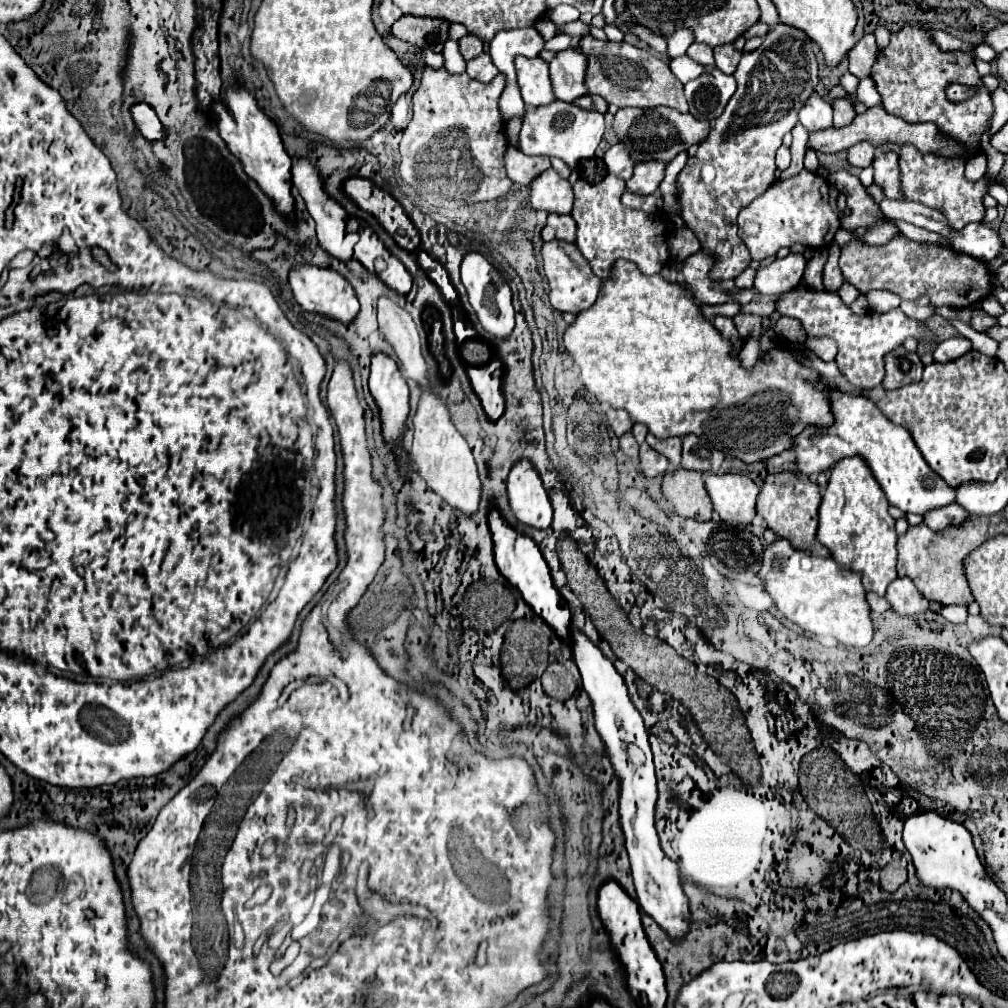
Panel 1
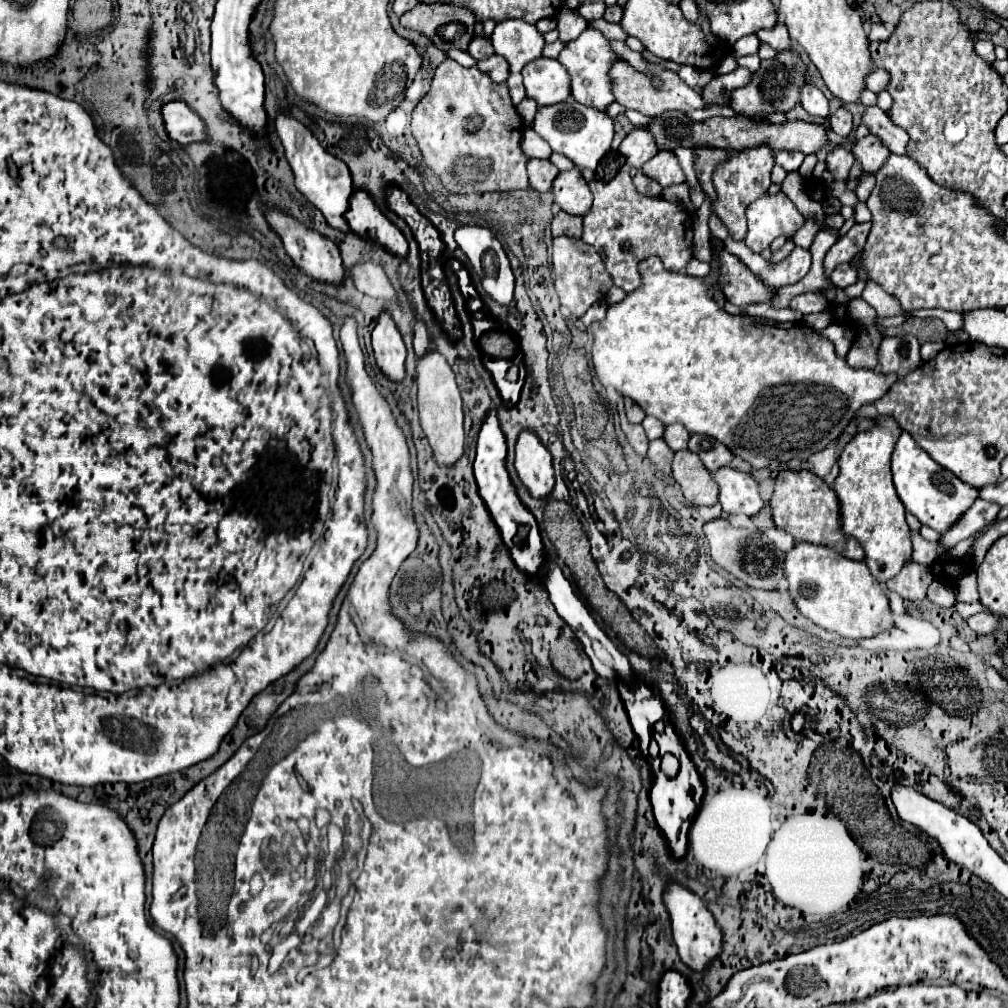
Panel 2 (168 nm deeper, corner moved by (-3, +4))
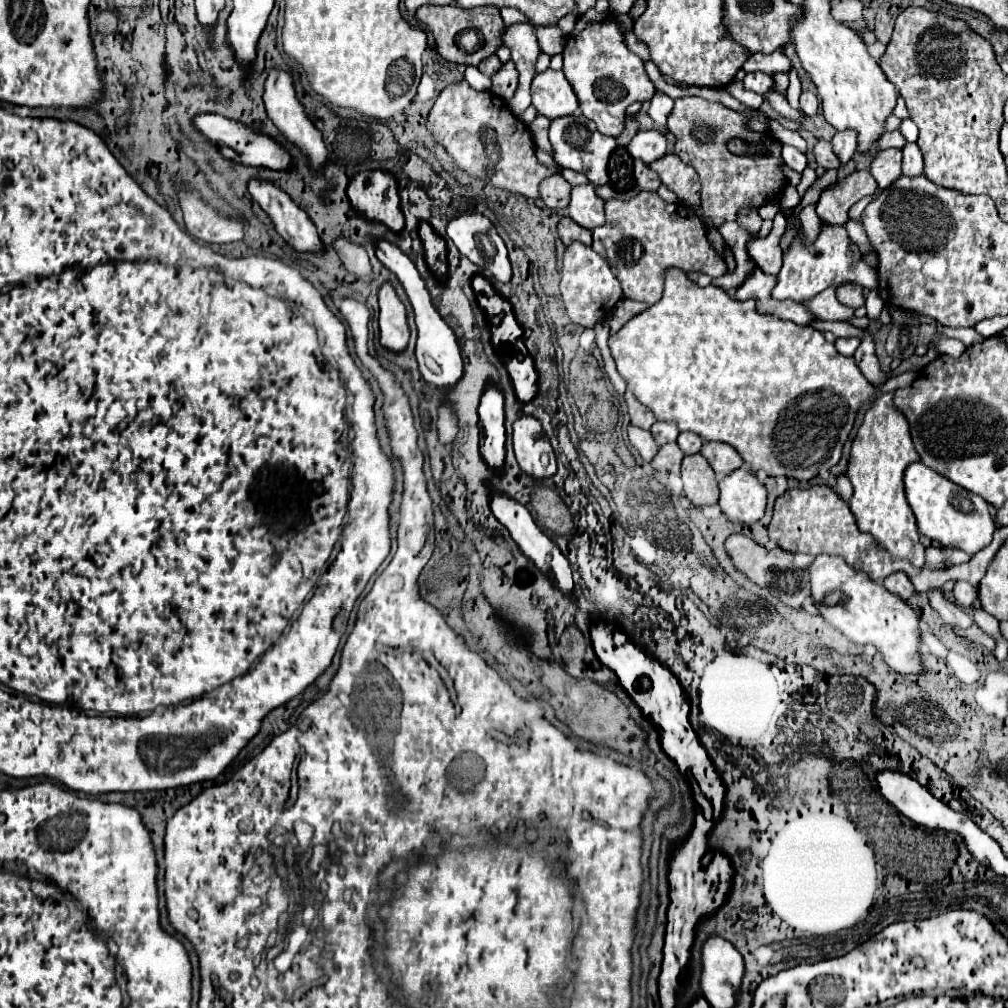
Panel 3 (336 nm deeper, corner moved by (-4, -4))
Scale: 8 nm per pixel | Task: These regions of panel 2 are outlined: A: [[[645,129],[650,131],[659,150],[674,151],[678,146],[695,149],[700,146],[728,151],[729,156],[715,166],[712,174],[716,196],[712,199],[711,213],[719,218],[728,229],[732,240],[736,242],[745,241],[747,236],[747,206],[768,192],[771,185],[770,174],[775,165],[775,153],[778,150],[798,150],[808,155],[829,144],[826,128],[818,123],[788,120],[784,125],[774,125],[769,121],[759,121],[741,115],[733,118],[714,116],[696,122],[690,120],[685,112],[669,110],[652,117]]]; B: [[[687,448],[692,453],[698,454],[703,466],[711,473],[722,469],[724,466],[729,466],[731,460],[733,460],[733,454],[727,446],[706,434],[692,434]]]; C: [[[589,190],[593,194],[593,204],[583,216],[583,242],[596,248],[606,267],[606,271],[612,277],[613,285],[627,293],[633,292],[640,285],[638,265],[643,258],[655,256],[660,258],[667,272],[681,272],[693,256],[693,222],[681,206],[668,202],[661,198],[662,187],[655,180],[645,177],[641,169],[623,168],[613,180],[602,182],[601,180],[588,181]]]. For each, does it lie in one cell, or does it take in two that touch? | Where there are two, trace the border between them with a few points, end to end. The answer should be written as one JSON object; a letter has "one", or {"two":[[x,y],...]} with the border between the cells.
{"A":{"two":[[728,151],[730,149],[744,149],[748,146],[766,142],[774,153]]},"B":"one","C":{"two":[[629,168],[628,173],[632,185],[637,190],[647,195],[660,197]]}}

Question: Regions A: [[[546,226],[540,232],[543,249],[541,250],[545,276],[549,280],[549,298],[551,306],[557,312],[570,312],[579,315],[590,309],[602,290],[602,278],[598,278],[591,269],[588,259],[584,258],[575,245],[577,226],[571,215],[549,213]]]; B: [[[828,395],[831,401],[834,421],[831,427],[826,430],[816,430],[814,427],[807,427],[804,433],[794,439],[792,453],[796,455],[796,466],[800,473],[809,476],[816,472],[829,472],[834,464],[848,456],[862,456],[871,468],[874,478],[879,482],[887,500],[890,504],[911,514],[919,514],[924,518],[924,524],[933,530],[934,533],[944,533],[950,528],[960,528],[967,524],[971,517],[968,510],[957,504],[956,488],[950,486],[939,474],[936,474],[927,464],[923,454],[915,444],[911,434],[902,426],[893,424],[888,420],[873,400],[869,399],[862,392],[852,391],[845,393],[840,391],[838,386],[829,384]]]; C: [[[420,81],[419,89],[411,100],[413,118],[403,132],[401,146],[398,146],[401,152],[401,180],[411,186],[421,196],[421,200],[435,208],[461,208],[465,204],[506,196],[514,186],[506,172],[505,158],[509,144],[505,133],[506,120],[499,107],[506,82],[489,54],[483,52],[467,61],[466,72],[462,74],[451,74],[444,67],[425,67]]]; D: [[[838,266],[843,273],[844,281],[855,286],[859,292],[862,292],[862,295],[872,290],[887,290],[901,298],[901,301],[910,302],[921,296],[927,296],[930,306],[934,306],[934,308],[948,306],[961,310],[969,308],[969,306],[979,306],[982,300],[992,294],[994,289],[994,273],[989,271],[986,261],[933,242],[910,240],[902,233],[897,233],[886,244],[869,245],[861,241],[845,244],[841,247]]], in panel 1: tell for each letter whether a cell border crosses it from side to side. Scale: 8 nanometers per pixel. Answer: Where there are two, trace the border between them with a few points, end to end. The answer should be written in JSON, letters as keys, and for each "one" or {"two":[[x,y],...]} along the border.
{"A":{"two":[[545,242],[552,239],[562,239],[574,243]]},"B":{"two":[[956,503],[932,509],[922,516]]},"C":{"two":[[466,72],[470,77],[485,83],[499,74]]},"D":"one"}

